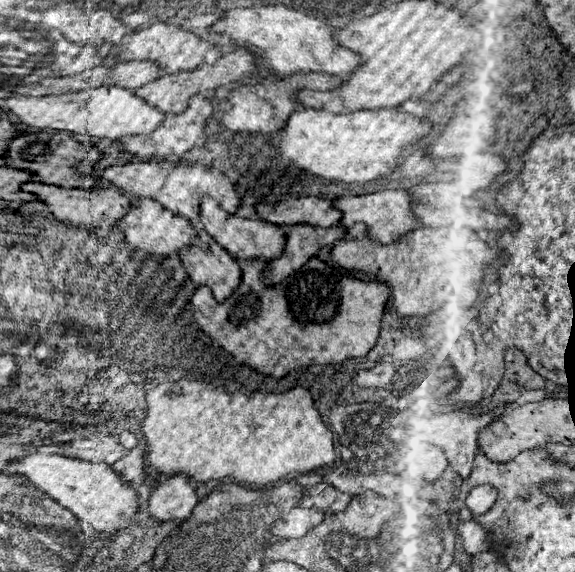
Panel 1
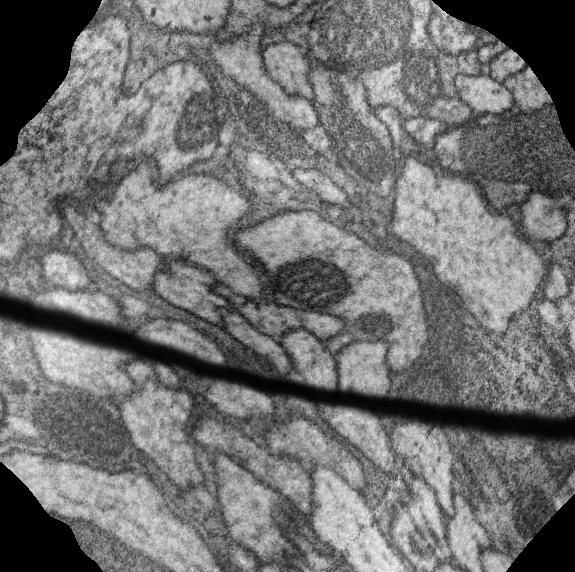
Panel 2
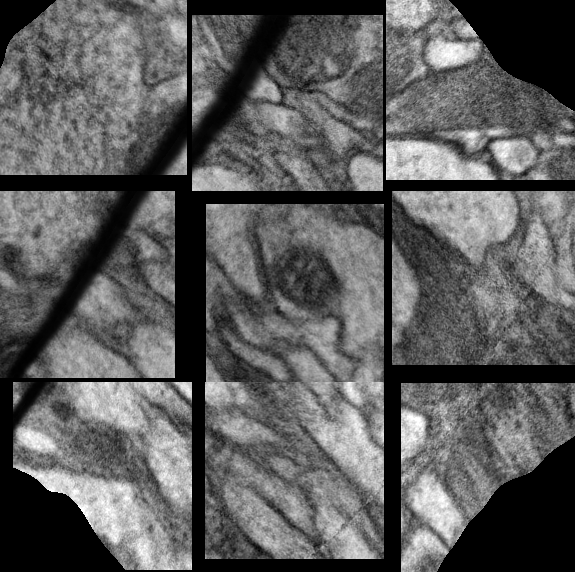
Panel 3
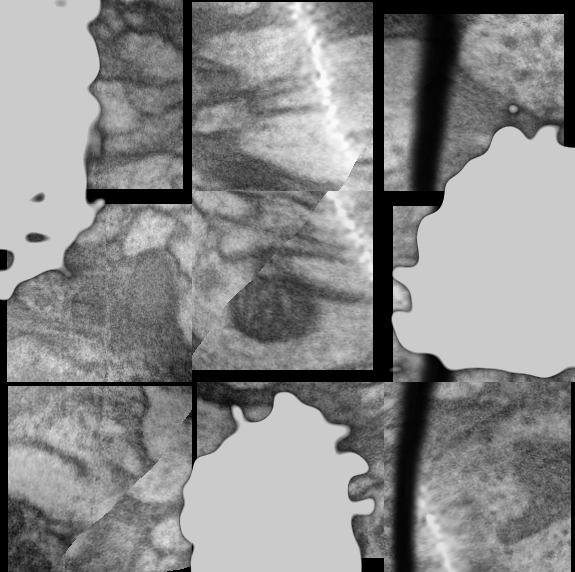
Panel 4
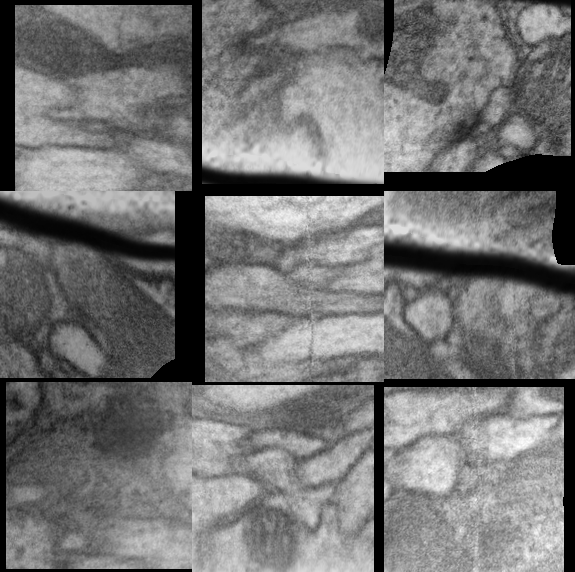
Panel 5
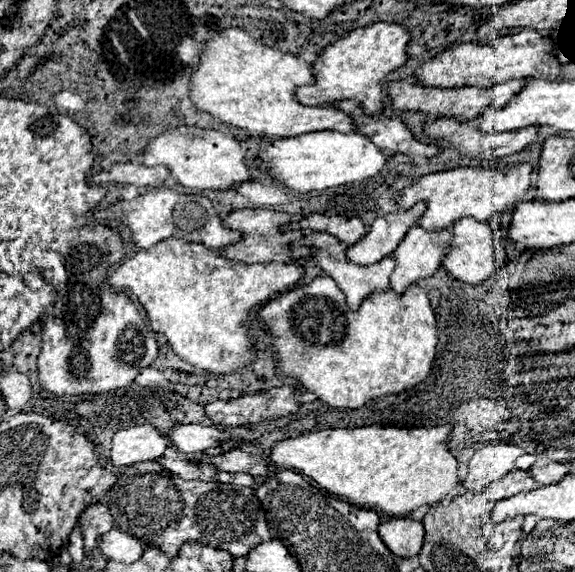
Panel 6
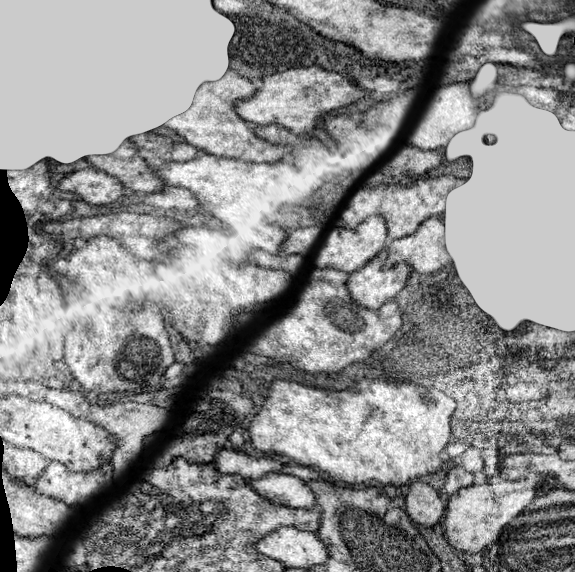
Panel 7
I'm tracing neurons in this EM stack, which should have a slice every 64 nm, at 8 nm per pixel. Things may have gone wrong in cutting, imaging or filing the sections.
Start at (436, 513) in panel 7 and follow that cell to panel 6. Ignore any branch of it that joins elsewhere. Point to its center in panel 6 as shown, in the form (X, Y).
(405, 537)

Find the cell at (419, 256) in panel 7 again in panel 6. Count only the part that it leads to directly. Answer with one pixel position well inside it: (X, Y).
(474, 254)

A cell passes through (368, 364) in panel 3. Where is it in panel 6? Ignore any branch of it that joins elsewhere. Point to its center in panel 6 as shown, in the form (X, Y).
(421, 253)

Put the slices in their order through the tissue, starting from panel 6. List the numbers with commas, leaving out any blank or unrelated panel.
6, 3, 5, 4, 2, 1, 7

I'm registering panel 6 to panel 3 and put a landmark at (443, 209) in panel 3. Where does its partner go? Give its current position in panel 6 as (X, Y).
(399, 447)

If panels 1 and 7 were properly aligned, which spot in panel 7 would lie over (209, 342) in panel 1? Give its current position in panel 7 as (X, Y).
(389, 349)

